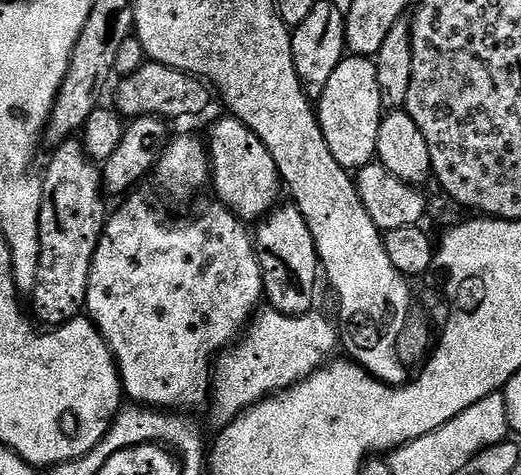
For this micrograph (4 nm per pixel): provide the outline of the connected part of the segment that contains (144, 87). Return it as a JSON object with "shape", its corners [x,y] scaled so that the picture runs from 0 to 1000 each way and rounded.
{"shape":[[[280,131],[230,175],[221,227],[240,248],[307,244],[311,253],[330,257],[347,253],[353,244],[386,244],[401,227],[405,185],[395,171],[311,135]]]}

